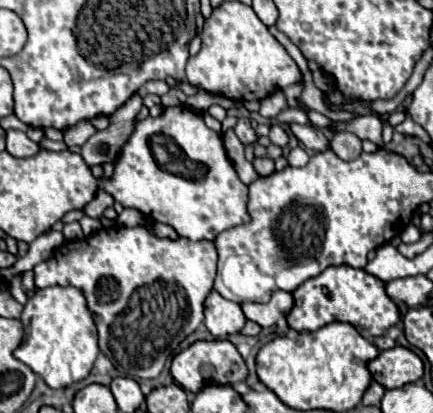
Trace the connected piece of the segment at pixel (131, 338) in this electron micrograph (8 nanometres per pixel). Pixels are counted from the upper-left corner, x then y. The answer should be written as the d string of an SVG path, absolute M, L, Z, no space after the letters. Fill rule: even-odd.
M118 225L118 227L110 227L110 229L98 231L94 237L86 237L86 239L80 239L80 241L66 241L48 261L42 261L42 263L38 263L38 265L34 267L34 289L28 289L26 295L32 297L38 289L44 289L44 287L50 287L50 285L62 285L62 287L72 285L72 287L80 289L82 295L84 295L84 299L86 299L88 311L92 313L92 319L94 319L94 323L96 323L96 329L98 329L100 351L102 351L106 357L110 357L112 363L118 363L116 369L122 371L126 377L134 377L134 379L136 379L136 377L140 377L140 379L154 379L154 377L160 375L160 371L162 371L164 365L166 365L166 359L178 349L178 345L180 345L190 333L194 333L196 327L204 321L204 315L202 315L204 299L206 299L206 295L208 295L210 289L212 289L214 277L216 277L216 247L214 247L212 241L196 241L196 243L194 243L194 241L184 239L184 237L180 237L180 239L176 239L176 241L158 239L158 237L154 237L154 235L152 235L146 227L142 227L142 225L138 225L138 227L122 227L122 225ZM124 311L130 311L130 313L128 313L128 315L130 315L130 327L114 327L114 321L116 321Z

